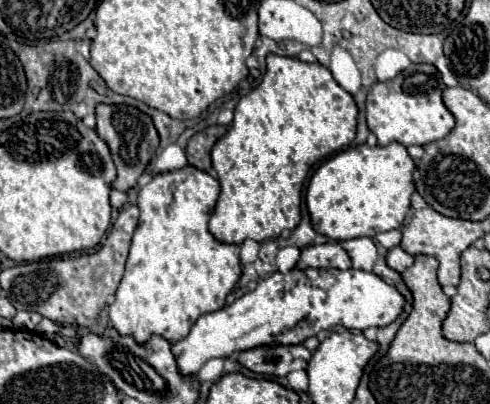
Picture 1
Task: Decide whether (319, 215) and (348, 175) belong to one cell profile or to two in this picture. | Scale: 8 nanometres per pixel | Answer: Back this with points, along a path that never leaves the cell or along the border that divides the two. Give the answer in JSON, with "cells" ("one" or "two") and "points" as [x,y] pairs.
{"cells":"one","points":[[324,205],[333,194]]}

